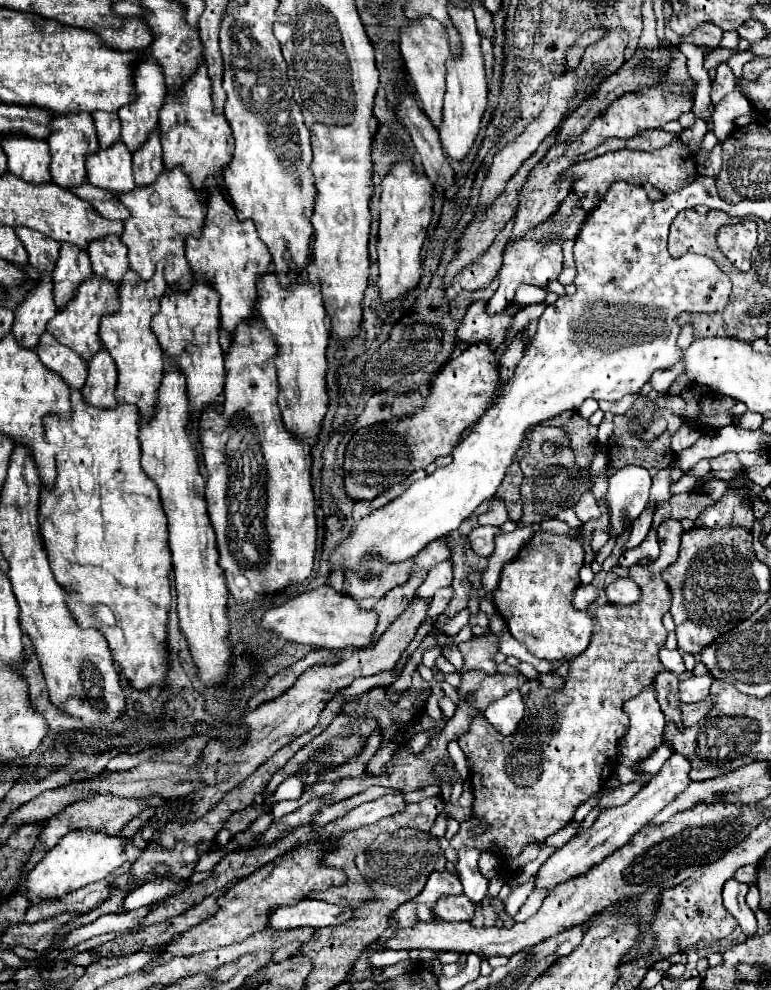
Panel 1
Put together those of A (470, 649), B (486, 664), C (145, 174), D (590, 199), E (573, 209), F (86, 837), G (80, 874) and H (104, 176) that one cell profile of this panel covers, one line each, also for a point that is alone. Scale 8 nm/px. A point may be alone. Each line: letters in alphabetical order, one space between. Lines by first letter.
A B
C
D
E
F G
H

